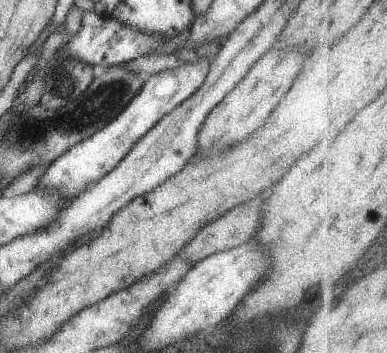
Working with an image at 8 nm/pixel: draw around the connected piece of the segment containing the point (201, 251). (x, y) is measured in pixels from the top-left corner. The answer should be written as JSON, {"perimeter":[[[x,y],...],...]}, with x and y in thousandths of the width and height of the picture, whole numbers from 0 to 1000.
{"perimeter":[[[685,544],[669,550],[664,561],[654,558],[646,569],[625,572],[594,598],[579,601],[556,623],[537,629],[530,640],[522,640],[452,725],[463,725],[486,751],[499,754],[540,722],[599,705],[649,680],[654,663],[669,652],[669,595],[680,572],[674,567],[680,555],[685,555]]]}

